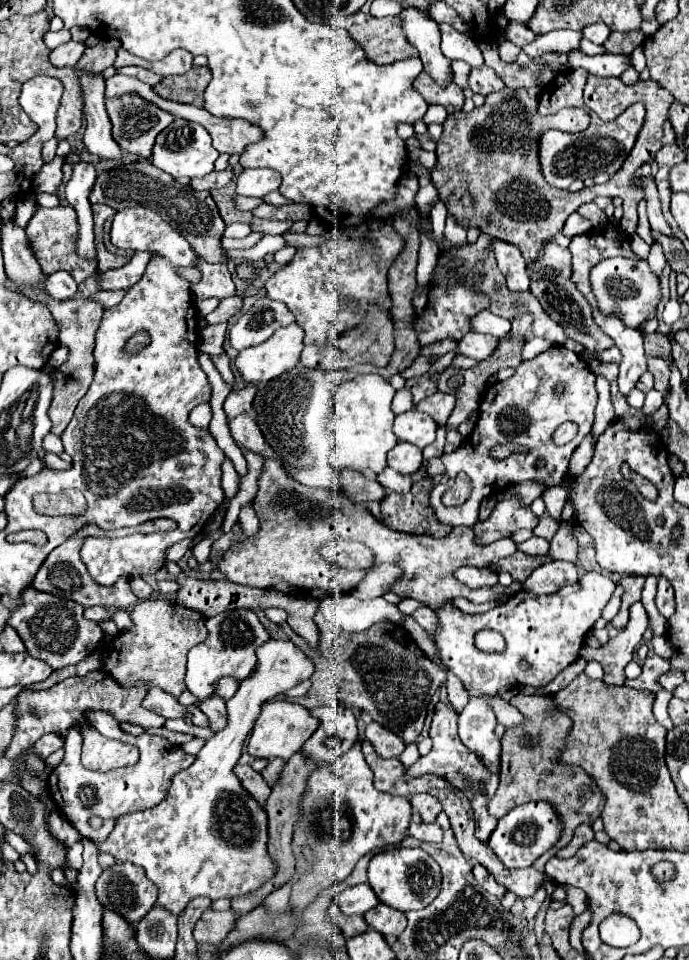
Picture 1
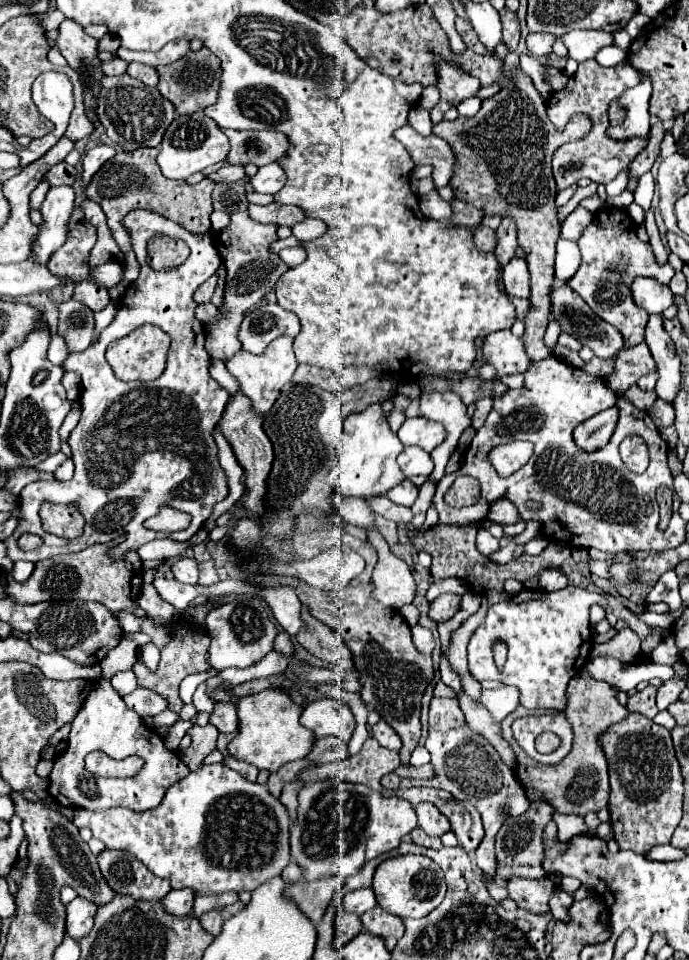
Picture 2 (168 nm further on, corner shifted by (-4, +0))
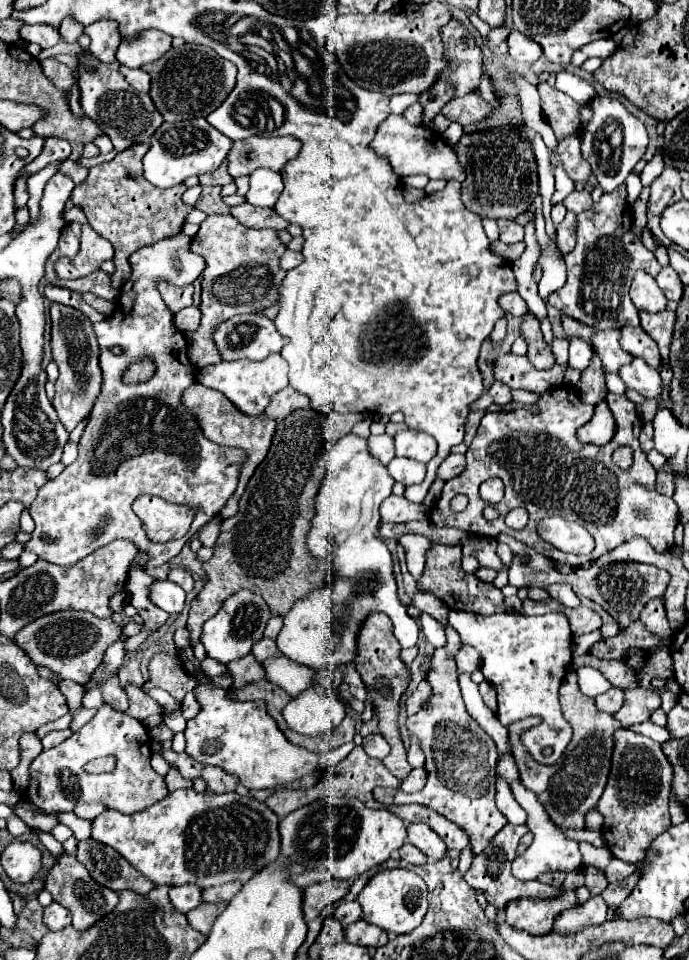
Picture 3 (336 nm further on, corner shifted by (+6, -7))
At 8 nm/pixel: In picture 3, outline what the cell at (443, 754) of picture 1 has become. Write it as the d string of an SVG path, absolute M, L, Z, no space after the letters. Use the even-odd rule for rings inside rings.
M448 626L446 628L448 644L444 648L438 648L432 656L432 670L428 674L428 682L432 686L430 698L424 702L422 710L406 720L406 726L410 732L414 732L420 738L422 750L426 754L426 774L428 782L426 788L418 794L406 794L406 792L390 792L390 798L386 798L386 790L378 788L374 790L374 798L388 804L426 804L428 808L448 816L448 820L454 820L468 836L474 852L482 852L488 842L498 834L498 830L504 828L506 818L496 808L494 796L496 796L496 744L494 740L480 728L480 724L466 712L458 676L456 676L456 640L458 634Z

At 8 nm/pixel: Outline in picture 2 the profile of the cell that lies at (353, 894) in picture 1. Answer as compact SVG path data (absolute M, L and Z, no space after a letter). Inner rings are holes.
M370 887L368 889L356 889L356 891L344 895L342 905L350 913L364 915L366 911L370 911L370 909L376 907L376 895L374 895L374 891Z

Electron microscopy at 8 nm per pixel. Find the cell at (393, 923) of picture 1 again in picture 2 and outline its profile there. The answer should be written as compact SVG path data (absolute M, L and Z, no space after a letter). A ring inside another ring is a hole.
M374 907L370 911L366 911L362 917L362 925L364 925L364 931L370 931L372 935L378 935L378 937L390 937L394 935L396 939L400 939L404 935L404 923L400 917L394 917L386 911L382 911L380 907Z

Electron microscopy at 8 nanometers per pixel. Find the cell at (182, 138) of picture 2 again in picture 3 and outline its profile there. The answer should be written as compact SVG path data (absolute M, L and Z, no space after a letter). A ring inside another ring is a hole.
M194 118L172 124L164 122L152 136L150 150L142 158L144 176L158 188L170 188L174 184L184 182L188 176L200 176L218 170L232 144L234 142L228 136L220 134L220 130L216 130L212 124L208 124L206 118Z

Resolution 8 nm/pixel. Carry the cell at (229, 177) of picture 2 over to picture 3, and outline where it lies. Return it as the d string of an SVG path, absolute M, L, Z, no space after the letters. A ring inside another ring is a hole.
M224 160L216 172L200 176L202 186L224 186L228 182L232 182L232 176L228 174L228 160Z

